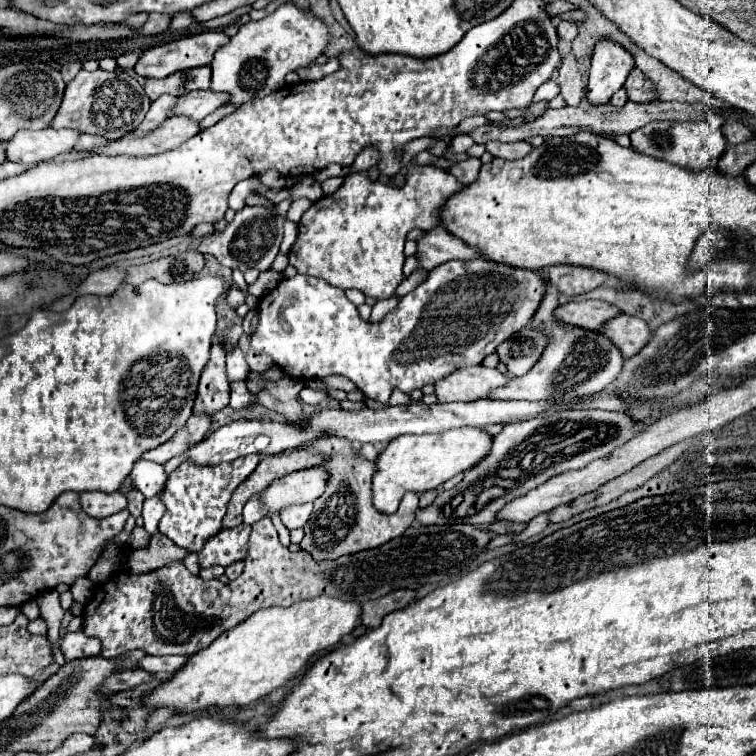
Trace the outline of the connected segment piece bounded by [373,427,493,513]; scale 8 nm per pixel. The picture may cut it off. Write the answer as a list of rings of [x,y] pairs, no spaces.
[[[477,427],[451,429],[433,435],[399,435],[383,449],[375,461],[377,471],[373,475],[373,505],[385,513],[397,511],[399,501],[407,491],[423,493],[437,489],[447,479],[467,471],[469,467],[475,467],[481,459],[485,459],[491,443],[493,437]]]

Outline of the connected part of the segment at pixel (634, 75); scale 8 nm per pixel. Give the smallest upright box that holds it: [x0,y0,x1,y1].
[625,67,655,103]

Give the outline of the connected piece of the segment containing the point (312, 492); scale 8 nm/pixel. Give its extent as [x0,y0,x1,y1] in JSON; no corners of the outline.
[259,467,327,517]

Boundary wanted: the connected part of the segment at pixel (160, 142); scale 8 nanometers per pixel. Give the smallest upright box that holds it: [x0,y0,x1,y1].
[95,115,201,155]

